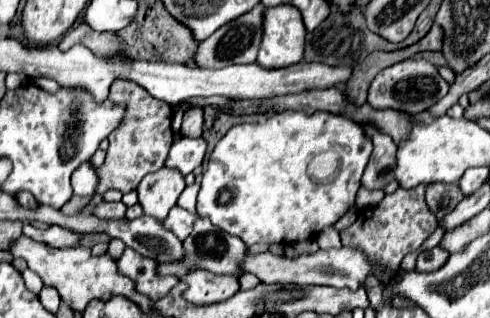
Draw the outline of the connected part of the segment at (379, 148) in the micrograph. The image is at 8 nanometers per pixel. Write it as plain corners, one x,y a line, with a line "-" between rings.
364,125
368,137
374,143
372,157
368,161
368,167
362,175
362,187
374,191
374,189
384,189
390,181
394,181
394,169
396,169
396,143
392,141
390,135
380,133
372,125

